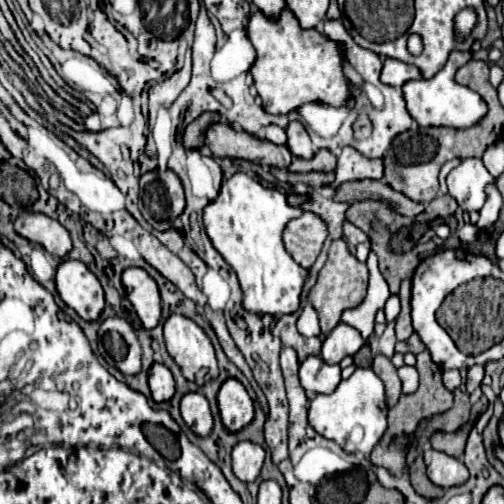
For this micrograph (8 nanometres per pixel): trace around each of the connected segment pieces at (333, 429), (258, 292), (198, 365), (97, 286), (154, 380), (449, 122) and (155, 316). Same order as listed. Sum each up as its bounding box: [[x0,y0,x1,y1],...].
[[308,368,386,456],[204,172,308,314],[164,314,218,386],[56,260,104,322],[150,364,176,404],[402,50,488,130],[122,268,162,330]]

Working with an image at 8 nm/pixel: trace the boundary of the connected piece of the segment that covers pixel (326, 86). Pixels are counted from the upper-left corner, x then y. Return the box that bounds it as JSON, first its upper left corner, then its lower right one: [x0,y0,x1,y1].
[248,8,352,114]

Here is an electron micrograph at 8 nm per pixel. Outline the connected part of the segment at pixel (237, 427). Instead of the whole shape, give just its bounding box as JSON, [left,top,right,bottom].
[218,378,254,434]

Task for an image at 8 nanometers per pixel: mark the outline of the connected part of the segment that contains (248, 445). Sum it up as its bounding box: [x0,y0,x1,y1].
[232,442,264,482]

